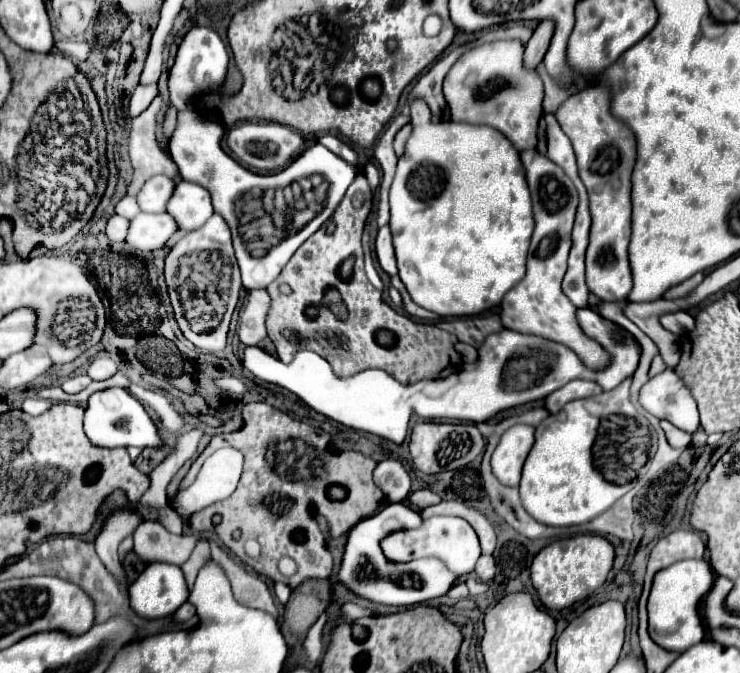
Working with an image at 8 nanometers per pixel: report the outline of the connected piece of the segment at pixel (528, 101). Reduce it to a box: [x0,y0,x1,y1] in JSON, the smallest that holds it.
[443,40,543,152]

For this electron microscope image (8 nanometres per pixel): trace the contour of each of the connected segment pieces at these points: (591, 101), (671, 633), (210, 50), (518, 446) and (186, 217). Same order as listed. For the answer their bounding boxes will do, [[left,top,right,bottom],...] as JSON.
[[555,86,635,302],[647,558,715,652],[167,24,229,110],[491,426,533,486],[167,180,213,230]]

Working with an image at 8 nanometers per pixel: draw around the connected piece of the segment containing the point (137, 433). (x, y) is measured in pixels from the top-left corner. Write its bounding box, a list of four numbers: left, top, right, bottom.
[85,388,161,448]

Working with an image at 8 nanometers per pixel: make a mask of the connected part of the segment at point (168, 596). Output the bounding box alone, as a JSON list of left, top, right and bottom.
[129,562,189,620]

